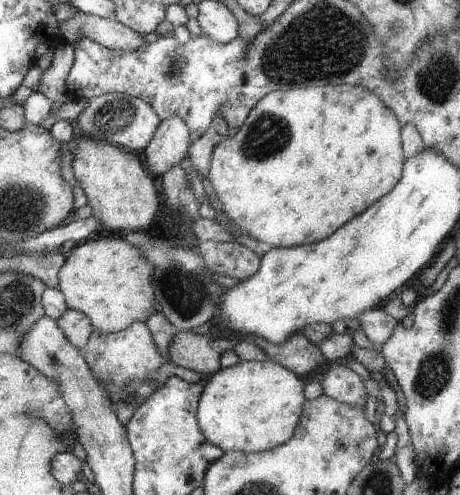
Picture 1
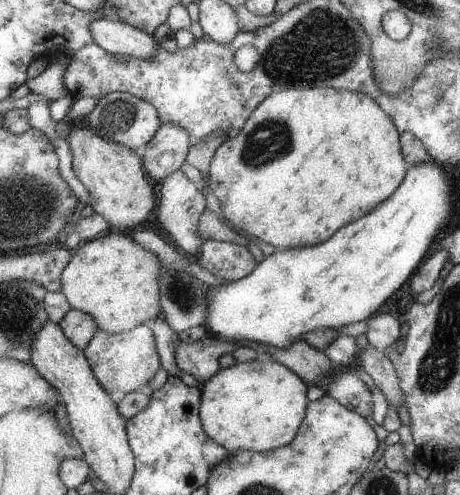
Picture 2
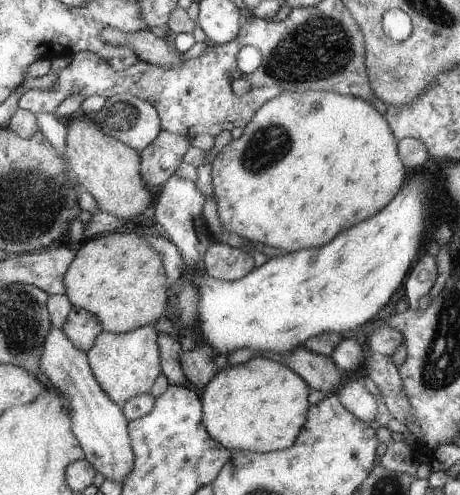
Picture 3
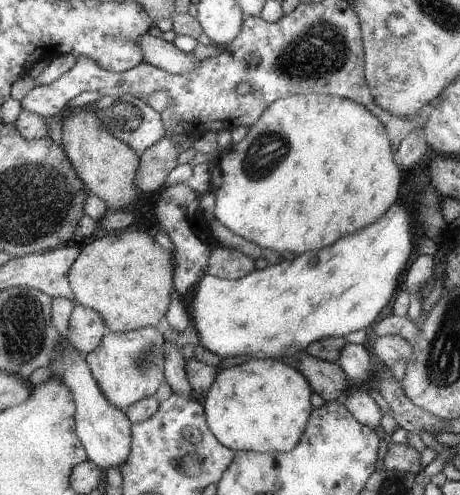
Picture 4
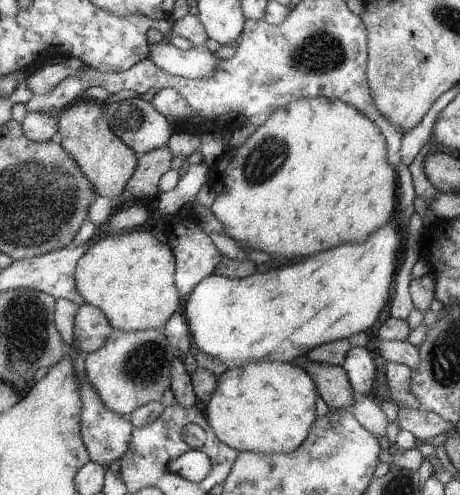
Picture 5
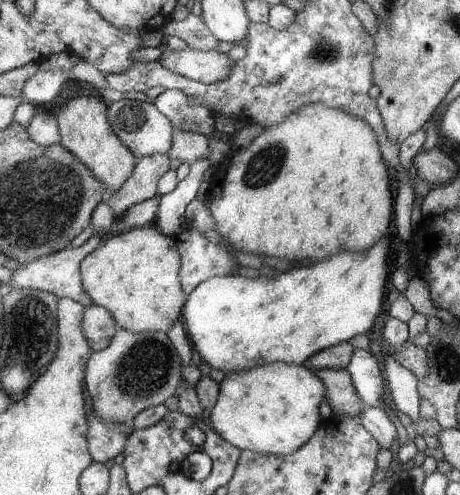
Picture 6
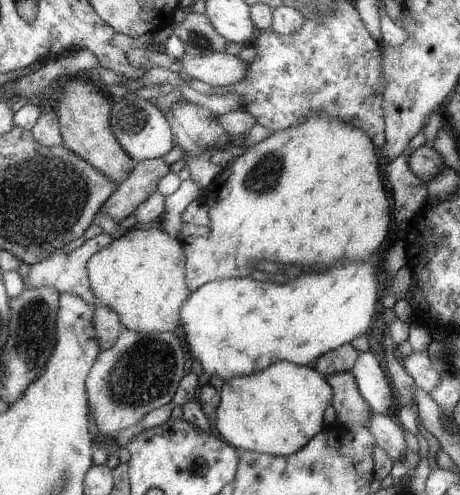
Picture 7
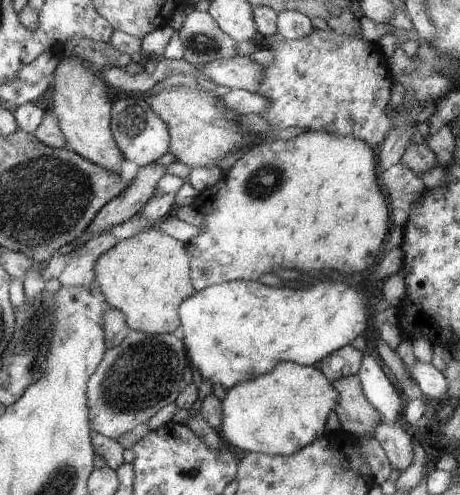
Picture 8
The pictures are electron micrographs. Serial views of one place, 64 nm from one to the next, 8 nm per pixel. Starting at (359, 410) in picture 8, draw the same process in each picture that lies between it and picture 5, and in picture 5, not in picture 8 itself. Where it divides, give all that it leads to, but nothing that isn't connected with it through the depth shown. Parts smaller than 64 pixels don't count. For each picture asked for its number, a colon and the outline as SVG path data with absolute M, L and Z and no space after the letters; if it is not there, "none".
5: M301 360L303 370L313 378L319 398L329 406L329 410L349 410L355 404L353 388L349 384L347 372L341 366L327 366Z
6: M319 370L317 376L325 384L325 402L331 406L335 418L357 416L361 412L361 400L355 392L349 372L343 370Z
7: M335 372L325 376L327 384L333 390L331 406L335 410L335 422L339 426L365 426L371 418L371 408L359 394L357 382L351 372Z

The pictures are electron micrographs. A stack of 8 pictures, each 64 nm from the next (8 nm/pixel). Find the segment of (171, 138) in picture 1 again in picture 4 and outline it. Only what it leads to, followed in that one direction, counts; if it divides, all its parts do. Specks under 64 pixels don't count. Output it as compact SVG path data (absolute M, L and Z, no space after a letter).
M167 134L141 152L141 170L137 170L135 184L141 192L157 192L165 186L167 174L179 164L177 158L183 152L179 144L175 144Z

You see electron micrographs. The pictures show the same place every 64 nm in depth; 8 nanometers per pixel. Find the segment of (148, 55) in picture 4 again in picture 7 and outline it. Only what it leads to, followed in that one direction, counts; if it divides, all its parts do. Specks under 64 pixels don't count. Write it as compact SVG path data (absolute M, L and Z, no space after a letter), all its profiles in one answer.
M213 52L209 56L187 56L177 60L173 70L177 74L185 74L193 80L209 84L211 88L223 88L237 84L245 76L245 64L239 62L235 56Z

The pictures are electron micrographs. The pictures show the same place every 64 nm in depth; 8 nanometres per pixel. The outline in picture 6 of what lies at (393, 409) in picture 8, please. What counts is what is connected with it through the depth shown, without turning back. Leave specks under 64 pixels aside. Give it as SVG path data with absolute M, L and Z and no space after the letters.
M355 350L345 370L353 380L361 406L371 406L371 408L383 406L381 404L381 370L369 350Z

